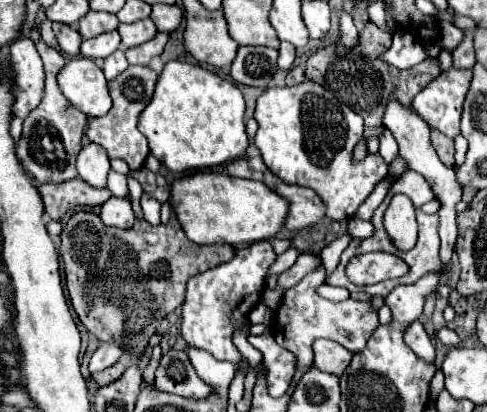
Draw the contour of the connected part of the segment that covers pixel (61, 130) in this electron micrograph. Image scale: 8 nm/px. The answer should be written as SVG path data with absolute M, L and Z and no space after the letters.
M37 43L37 51L45 65L45 93L43 101L37 109L29 113L29 117L23 121L23 135L17 143L17 157L23 163L23 167L37 179L39 185L45 183L65 183L77 177L75 159L81 149L81 137L83 129L87 127L87 115L77 111L69 99L61 95L61 89L57 87L57 71L65 65L65 59L61 53L45 43Z

